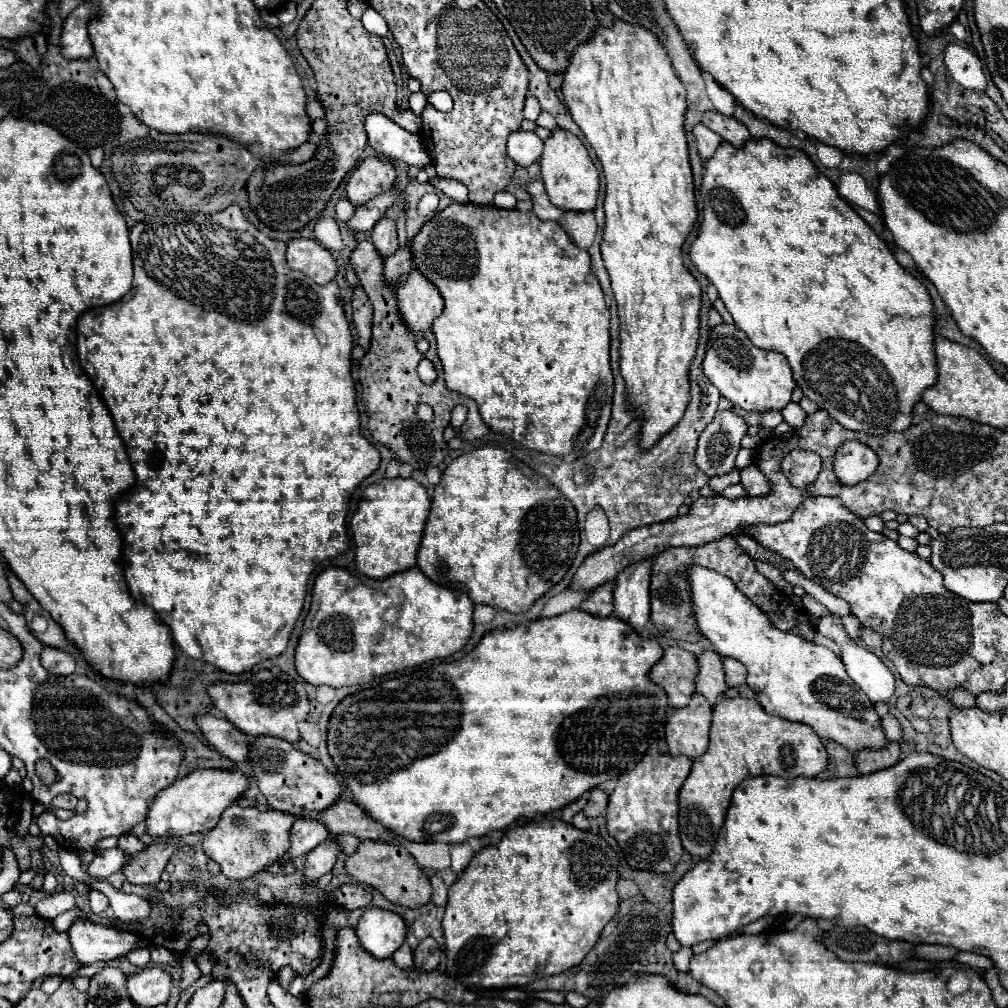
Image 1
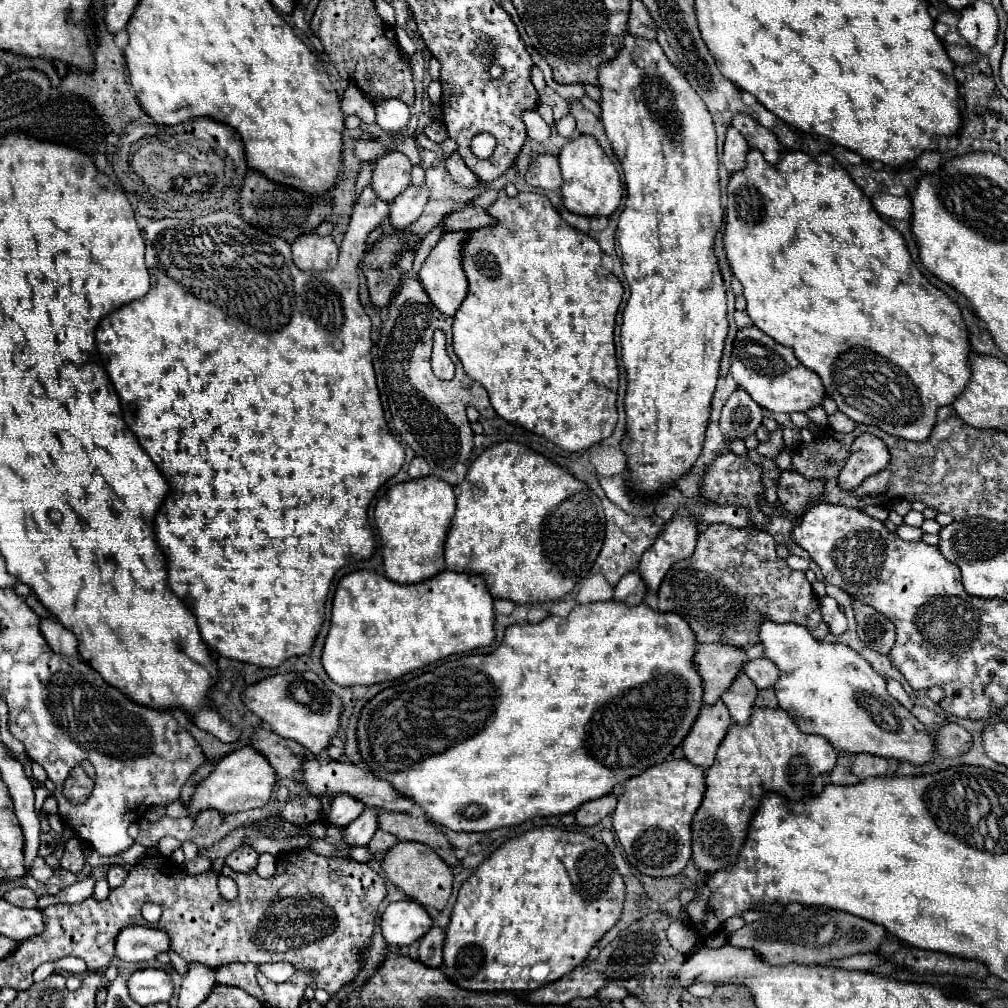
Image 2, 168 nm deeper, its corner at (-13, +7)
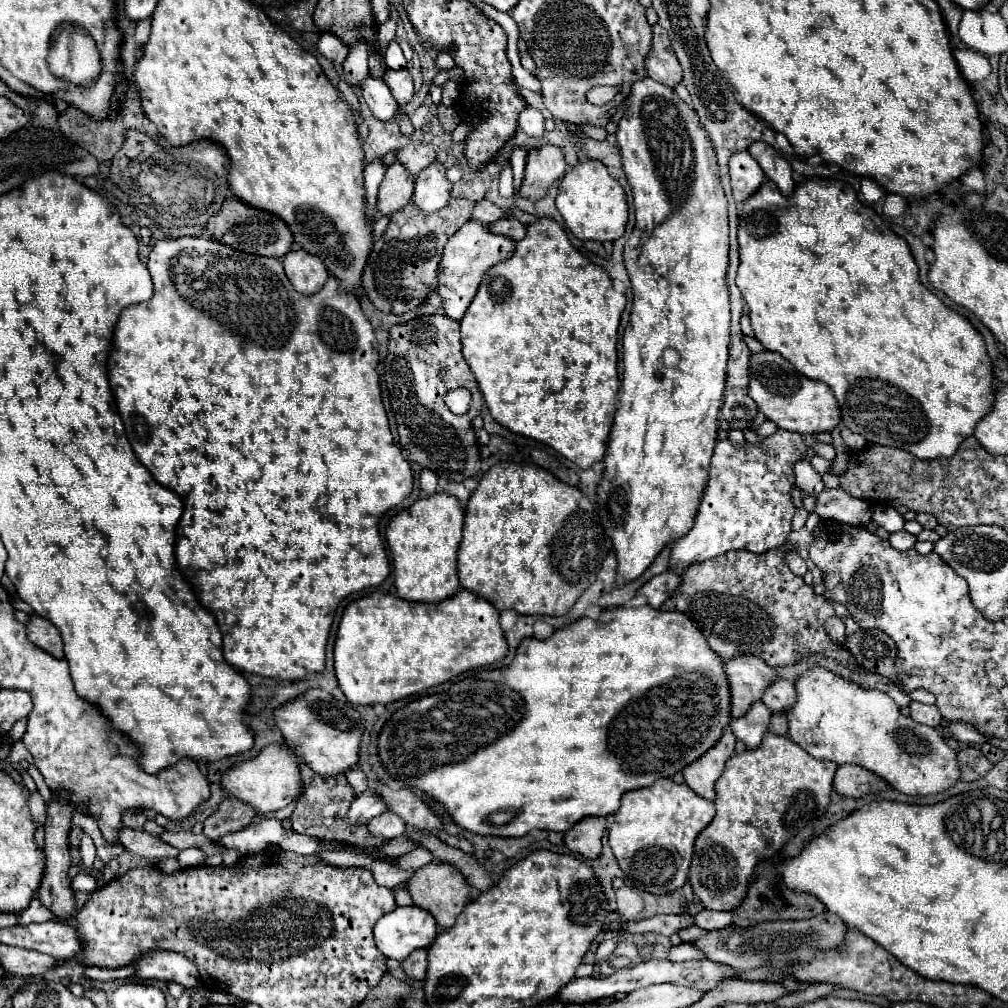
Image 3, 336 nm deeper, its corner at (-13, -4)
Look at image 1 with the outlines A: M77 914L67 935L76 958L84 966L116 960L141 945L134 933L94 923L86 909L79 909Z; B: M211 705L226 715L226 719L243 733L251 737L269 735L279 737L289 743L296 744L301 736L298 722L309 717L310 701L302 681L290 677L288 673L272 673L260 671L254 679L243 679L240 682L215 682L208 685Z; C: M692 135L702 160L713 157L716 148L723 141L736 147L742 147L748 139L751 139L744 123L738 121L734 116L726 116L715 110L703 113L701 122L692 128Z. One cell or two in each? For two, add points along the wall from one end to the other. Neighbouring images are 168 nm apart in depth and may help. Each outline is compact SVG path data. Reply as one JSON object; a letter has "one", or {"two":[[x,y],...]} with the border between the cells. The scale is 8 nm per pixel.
{"A":"one","B":"one","C":{"two":[[701,122],[712,130],[723,140]]}}

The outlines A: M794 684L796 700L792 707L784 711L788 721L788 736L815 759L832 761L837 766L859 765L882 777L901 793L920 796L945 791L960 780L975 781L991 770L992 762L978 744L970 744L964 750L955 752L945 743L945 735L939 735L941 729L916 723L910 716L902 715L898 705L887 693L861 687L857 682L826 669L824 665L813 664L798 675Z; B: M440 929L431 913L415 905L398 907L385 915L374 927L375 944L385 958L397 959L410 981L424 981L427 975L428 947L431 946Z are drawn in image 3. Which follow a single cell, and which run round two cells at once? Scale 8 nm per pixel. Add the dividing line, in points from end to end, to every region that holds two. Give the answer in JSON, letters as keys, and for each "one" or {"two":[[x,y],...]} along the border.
{"A":{"two":[[956,752],[957,766],[960,779]]},"B":{"two":[[427,948],[416,948],[401,962]]}}

